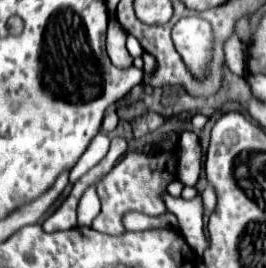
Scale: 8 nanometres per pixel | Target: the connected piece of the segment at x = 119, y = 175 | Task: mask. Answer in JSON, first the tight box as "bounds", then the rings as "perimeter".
{"bounds":[93,152,177,236],"perimeter":[[[127,152],[117,166],[97,184],[97,196],[101,200],[101,212],[93,220],[93,226],[97,232],[121,236],[125,232],[123,228],[123,216],[127,212],[143,212],[149,216],[159,216],[165,212],[163,194],[165,186],[175,180],[177,170],[177,154],[175,152],[155,152],[153,156],[145,152]]]}

